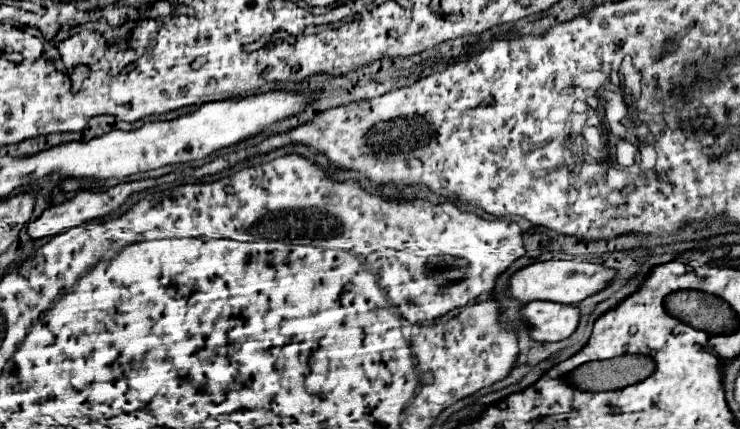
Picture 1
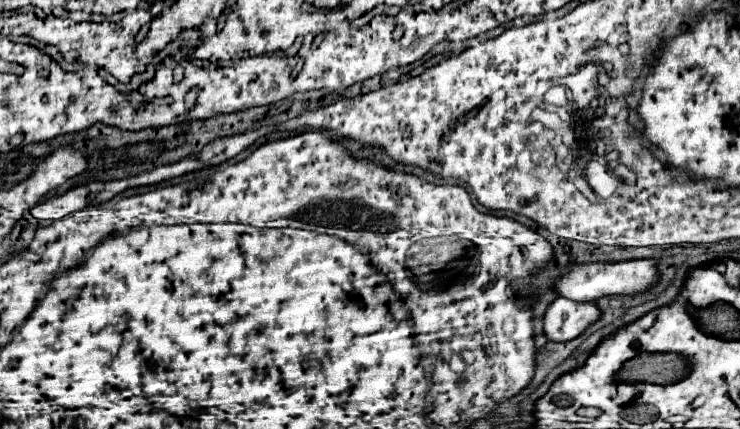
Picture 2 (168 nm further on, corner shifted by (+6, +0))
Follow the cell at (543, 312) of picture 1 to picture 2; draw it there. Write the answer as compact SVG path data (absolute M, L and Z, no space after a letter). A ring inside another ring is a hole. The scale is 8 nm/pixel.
M556 298L544 312L544 336L554 342L568 342L582 334L588 324L600 318L594 302L578 304L566 298Z

